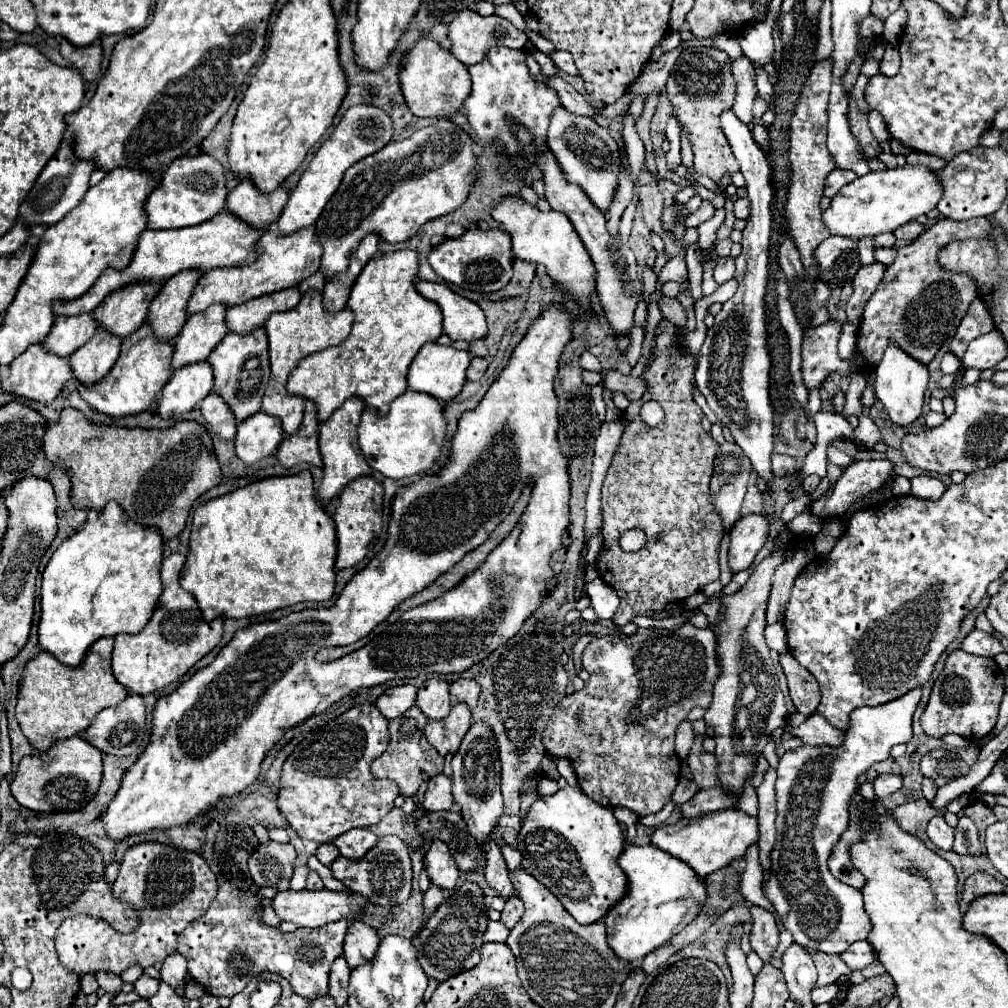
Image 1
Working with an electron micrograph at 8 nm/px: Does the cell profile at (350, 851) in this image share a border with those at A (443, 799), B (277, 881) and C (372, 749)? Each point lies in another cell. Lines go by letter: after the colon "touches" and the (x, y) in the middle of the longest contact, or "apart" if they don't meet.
A: apart
B: apart
C: touches (347, 831)

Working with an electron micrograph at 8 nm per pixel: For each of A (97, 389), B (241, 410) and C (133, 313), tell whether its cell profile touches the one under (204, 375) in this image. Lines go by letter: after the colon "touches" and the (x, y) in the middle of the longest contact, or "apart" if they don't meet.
A: touches (163, 386)
B: touches (212, 373)
C: apart

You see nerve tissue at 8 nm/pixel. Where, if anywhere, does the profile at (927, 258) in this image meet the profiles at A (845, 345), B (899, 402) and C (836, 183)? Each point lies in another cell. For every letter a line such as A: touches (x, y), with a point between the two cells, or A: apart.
A: touches (856, 338)
B: touches (900, 350)
C: apart

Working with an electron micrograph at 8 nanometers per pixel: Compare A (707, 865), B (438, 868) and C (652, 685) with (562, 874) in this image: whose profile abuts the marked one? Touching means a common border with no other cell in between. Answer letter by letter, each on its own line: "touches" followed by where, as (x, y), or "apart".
A: apart
B: apart
C: touches (592, 799)

